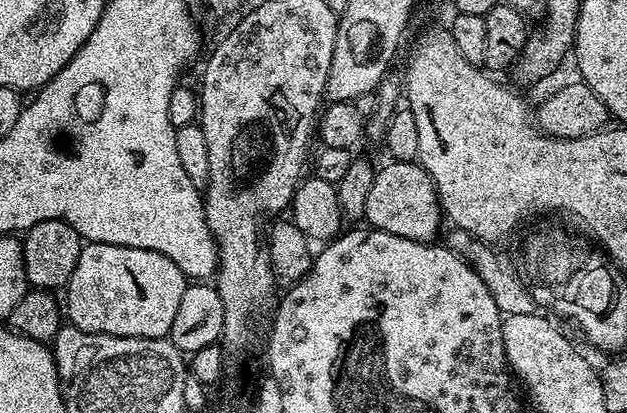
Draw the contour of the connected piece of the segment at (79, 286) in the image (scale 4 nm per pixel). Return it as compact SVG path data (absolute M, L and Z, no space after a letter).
M86 242L80 250L76 270L72 270L72 278L64 289L64 312L73 327L85 332L161 340L169 337L172 321L176 318L180 298L184 298L187 283L188 278L180 270L180 266L176 266L172 258L164 258L164 254L156 254L156 250Z

